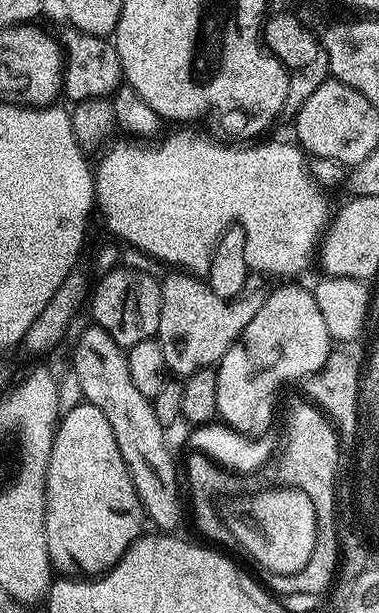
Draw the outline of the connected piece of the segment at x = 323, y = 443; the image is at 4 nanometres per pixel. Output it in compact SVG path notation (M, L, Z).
M306 404L292 407L291 414L287 417L287 442L284 445L282 442L277 459L283 465L283 477L293 482L293 489L300 489L305 495L309 495L309 503L313 503L315 508L315 546L305 567L307 577L303 577L303 581L311 581L311 585L315 585L315 581L323 581L323 585L330 590L335 584L341 560L340 538L337 536L341 529L337 520L337 482L341 477L340 434L326 412L314 404Z

